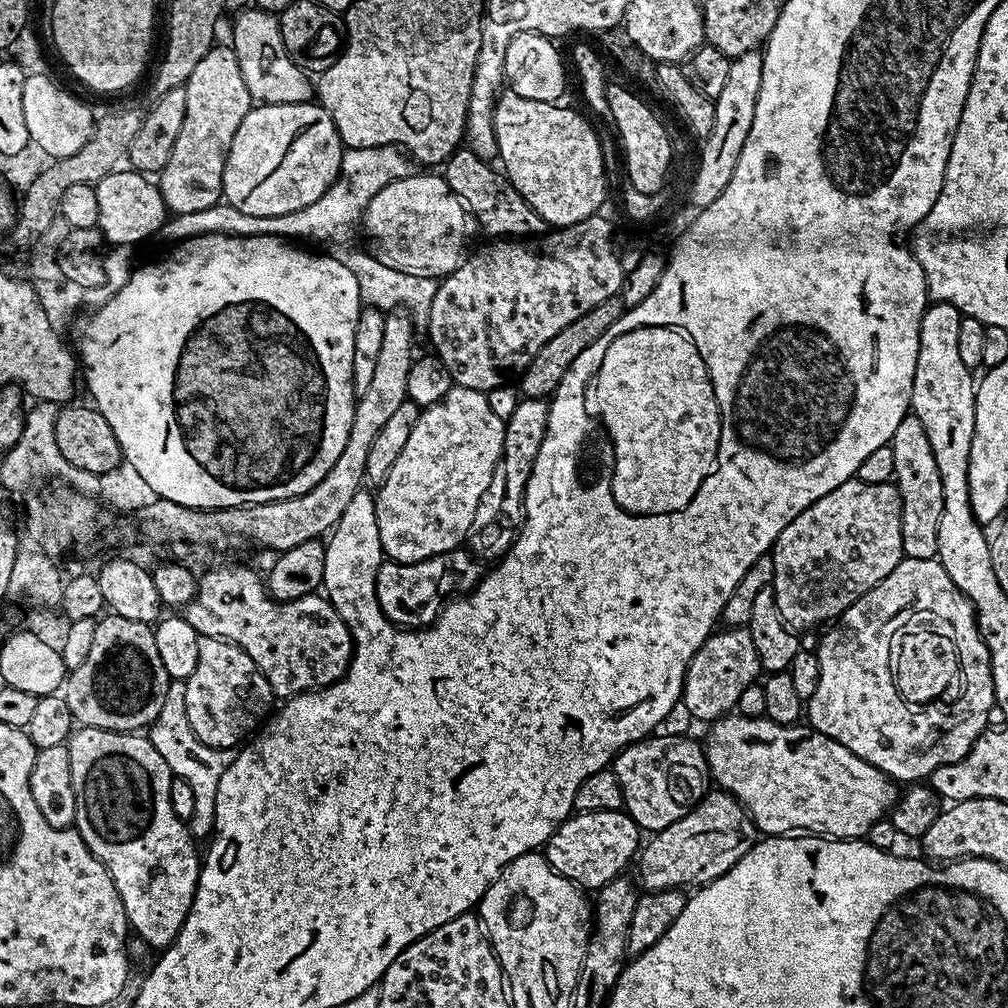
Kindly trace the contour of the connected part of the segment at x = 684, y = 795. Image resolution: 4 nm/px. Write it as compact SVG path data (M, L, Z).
M653 734L647 740L626 746L610 765L622 786L623 811L648 834L662 831L670 822L678 822L710 788L703 747L684 736L660 735Z

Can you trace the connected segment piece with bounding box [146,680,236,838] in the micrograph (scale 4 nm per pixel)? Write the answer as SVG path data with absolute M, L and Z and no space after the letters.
M182 680L169 683L166 702L158 714L156 723L147 729L146 735L151 740L154 750L166 758L166 766L170 766L173 777L190 785L194 794L194 814L186 821L188 831L193 837L205 838L213 835L216 826L216 803L218 802L218 782L222 782L222 774L234 762L236 752L230 748L211 748L206 742L198 742L198 734L190 730L190 722L186 718L186 686Z

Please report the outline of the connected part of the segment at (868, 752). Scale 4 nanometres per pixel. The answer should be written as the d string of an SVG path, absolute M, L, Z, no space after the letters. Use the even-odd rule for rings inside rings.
M907 558L901 560L900 565L889 576L882 578L878 586L862 594L862 598L856 600L855 607L864 609L861 612L853 611L845 615L839 621L840 628L829 627L827 629L829 632L824 637L822 635L819 637L815 653L820 667L820 677L818 678L818 690L814 690L814 694L806 702L807 723L817 732L826 734L826 738L834 738L834 742L842 742L842 746L846 746L850 754L858 754L858 758L870 762L870 766L882 770L887 776L891 776L893 781L923 781L931 777L932 772L938 770L938 766L958 762L971 750L977 738L983 734L985 728L989 727L987 715L990 708L996 706L994 682L990 670L990 654L976 625L976 609L966 598L966 594L962 594L962 590L958 590L958 586L950 582L950 574L946 574L939 560L909 560Z

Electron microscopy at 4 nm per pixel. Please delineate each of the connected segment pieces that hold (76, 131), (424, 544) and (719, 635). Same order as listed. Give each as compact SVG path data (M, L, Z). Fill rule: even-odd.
M51 75L25 77L22 86L22 112L29 141L39 144L51 159L72 156L91 138L95 114L74 95L56 84Z
M454 386L437 404L421 411L418 422L398 462L390 466L384 483L375 489L378 538L383 555L397 564L413 564L443 552L453 552L467 541L468 531L477 523L476 511L492 484L504 455L503 415L492 409L489 397L478 390Z
M725 627L724 632L720 631L713 631L708 641L698 649L684 675L682 708L694 719L705 722L729 715L735 709L742 690L757 683L762 672L758 650L754 650L754 638L750 638L747 627Z

